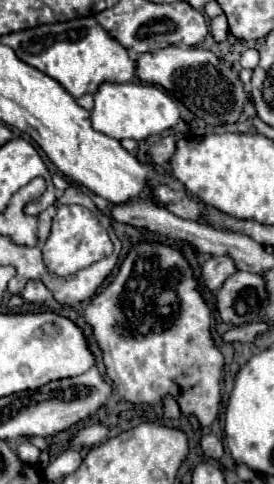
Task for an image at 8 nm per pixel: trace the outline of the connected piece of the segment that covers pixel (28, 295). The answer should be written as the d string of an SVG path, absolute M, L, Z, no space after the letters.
M32 280L30 284L26 284L22 298L28 302L44 302L48 298L48 288L40 280Z

